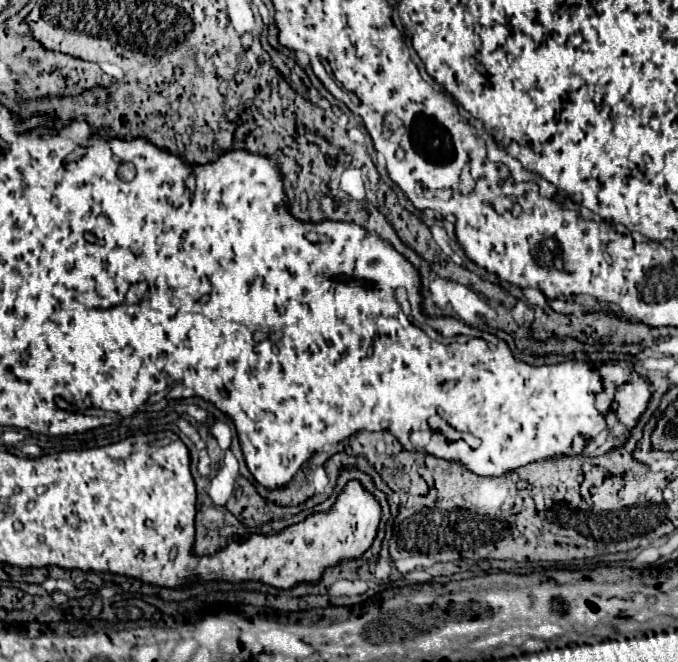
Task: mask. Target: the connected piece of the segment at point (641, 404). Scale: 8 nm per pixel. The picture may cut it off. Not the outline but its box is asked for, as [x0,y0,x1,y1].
[613,376,650,430]

